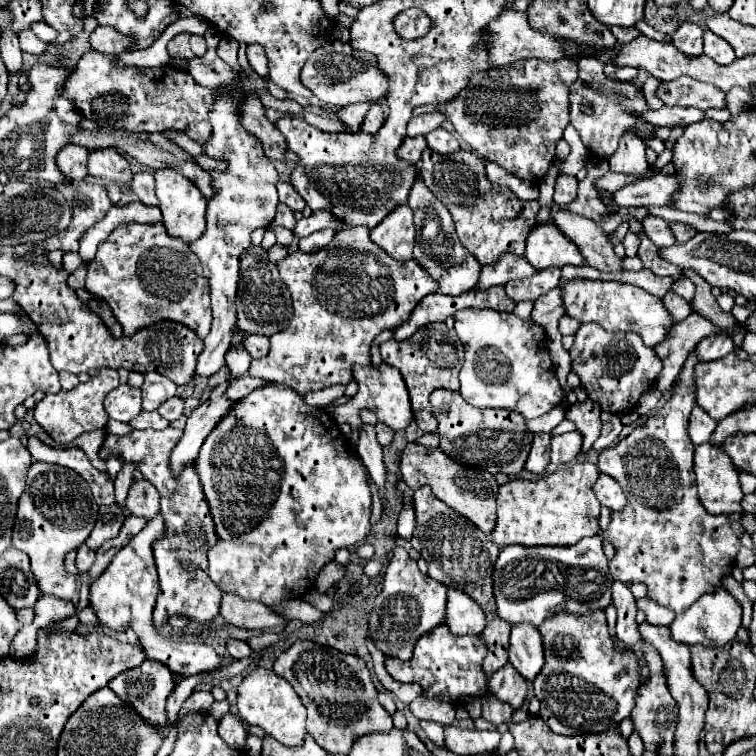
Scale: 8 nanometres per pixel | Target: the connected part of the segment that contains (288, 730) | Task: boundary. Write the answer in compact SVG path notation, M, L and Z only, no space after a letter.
M254 668L238 686L238 712L250 726L260 726L284 746L302 746L306 736L306 708L296 690L268 668Z

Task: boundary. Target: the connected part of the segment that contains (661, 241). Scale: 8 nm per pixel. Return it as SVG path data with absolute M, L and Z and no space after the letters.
M646 216L642 220L642 226L644 226L644 232L646 236L658 246L658 248L668 248L676 242L668 222L664 222L662 218L654 218L654 216Z

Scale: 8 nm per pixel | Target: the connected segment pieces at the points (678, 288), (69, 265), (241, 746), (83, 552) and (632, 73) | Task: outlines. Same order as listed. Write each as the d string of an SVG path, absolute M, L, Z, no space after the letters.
M680 278L678 282L674 282L672 284L672 290L678 296L682 296L686 302L692 302L692 298L694 298L694 284L688 278Z
M66 252L64 258L62 258L62 262L64 262L64 270L66 272L74 272L76 268L82 266L82 258L78 256L78 252Z
M224 714L218 720L218 734L222 736L222 740L226 744L230 744L236 750L246 750L246 728L242 724L240 718L236 718L234 714Z
M82 544L82 546L78 548L78 558L76 558L78 570L80 570L80 572L90 570L90 566L92 566L92 562L94 562L94 556L96 556L96 552L90 550L90 548L86 548L86 546Z
M608 62L604 68L606 76L614 78L614 80L634 80L638 74L638 68L630 68L630 66L618 66L616 62Z

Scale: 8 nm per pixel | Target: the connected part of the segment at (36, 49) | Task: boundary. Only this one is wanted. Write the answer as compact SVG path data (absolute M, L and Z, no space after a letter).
M32 30L20 32L18 38L20 38L20 48L22 48L24 52L28 52L28 54L36 54L36 56L40 56L40 54L46 52L46 42L42 42Z

